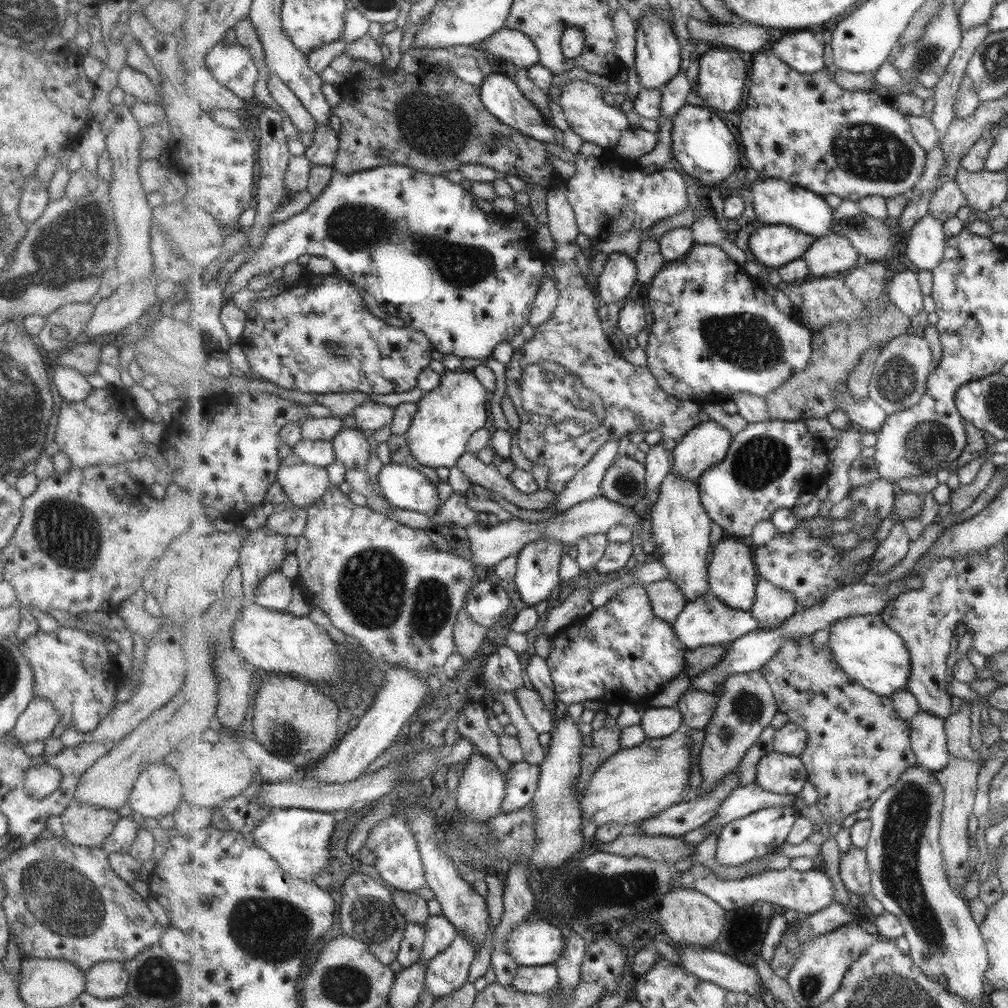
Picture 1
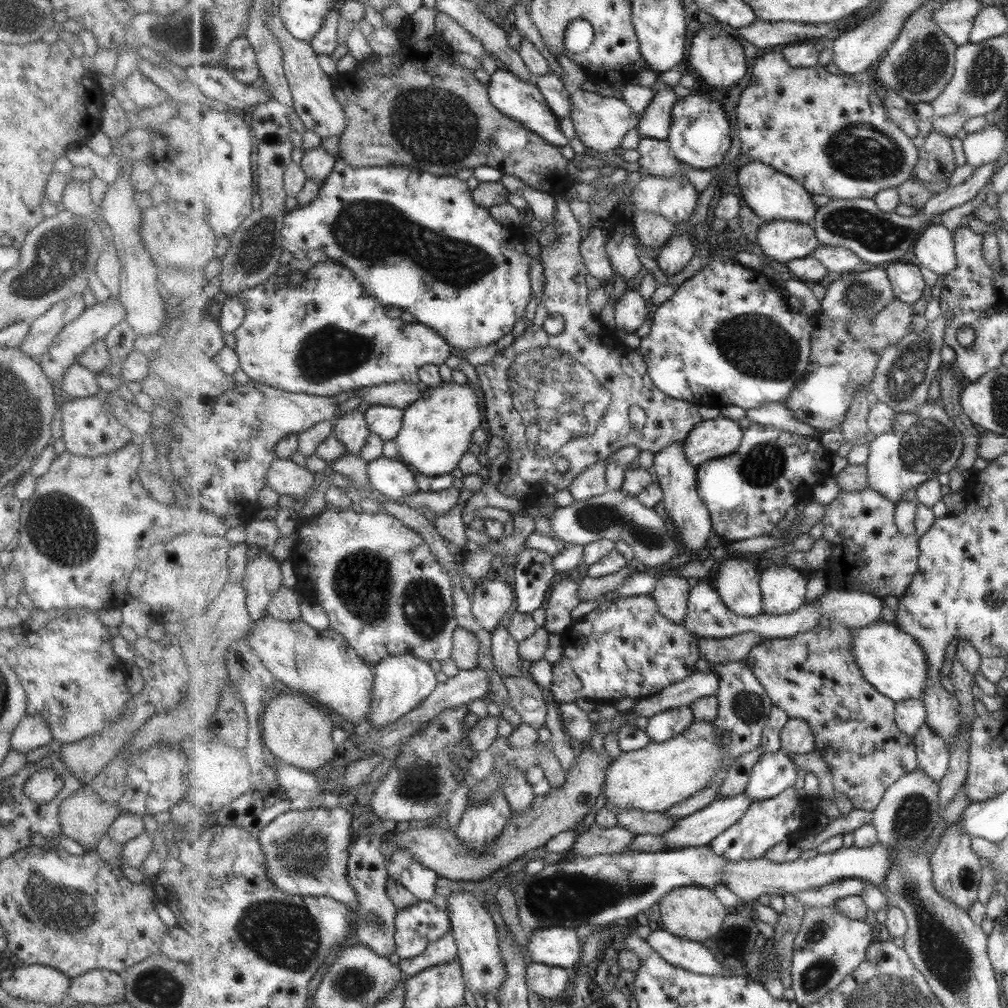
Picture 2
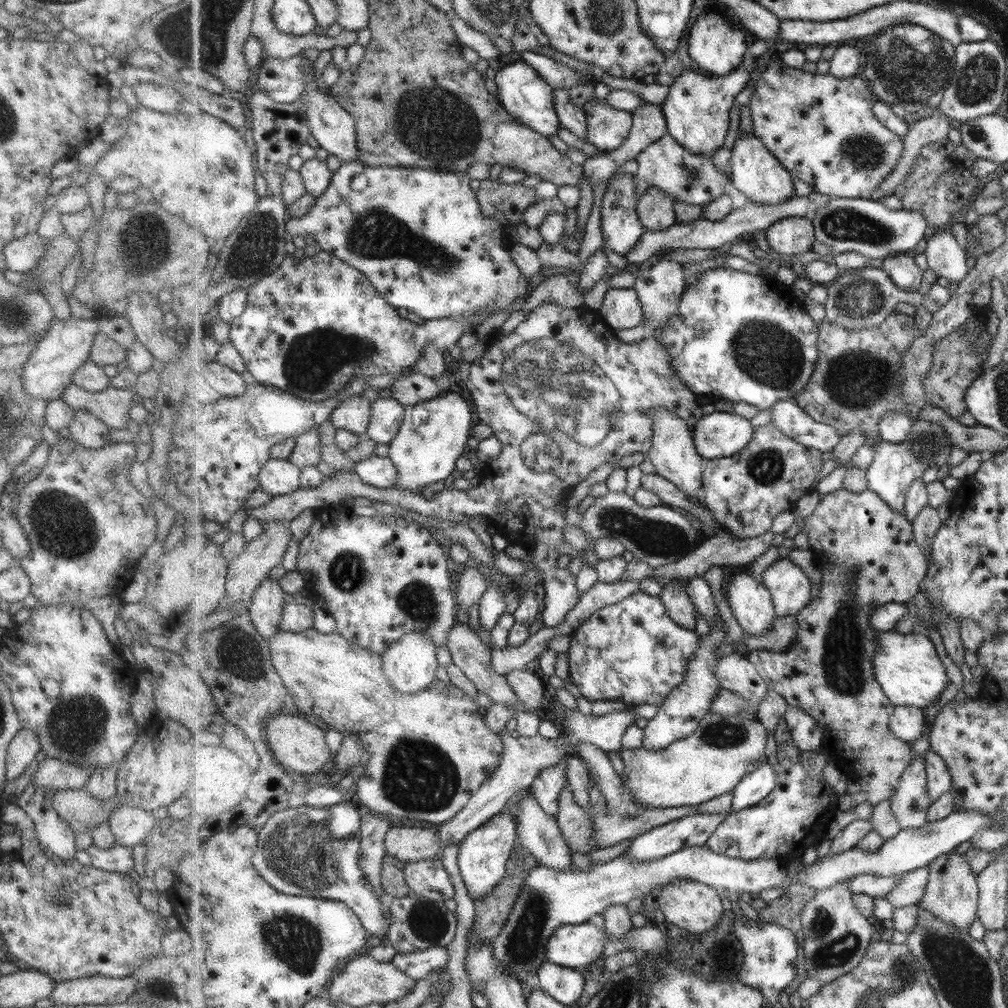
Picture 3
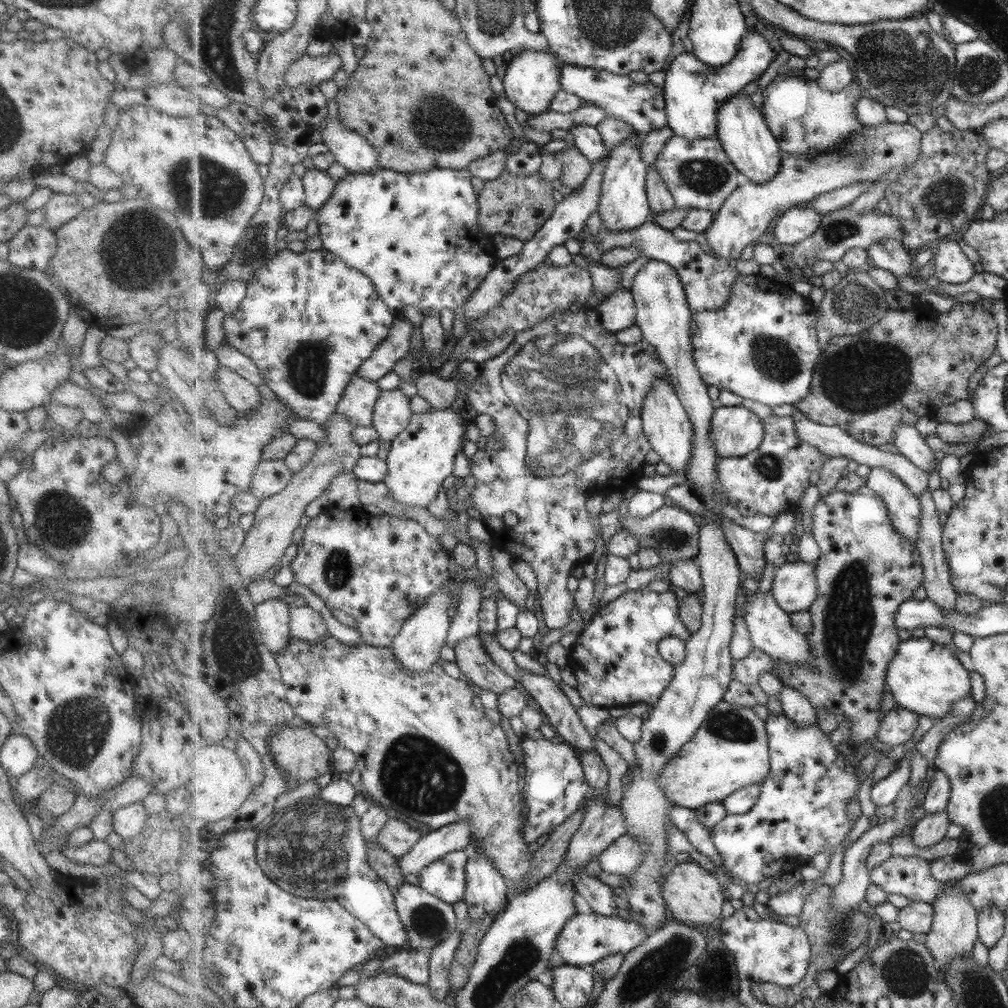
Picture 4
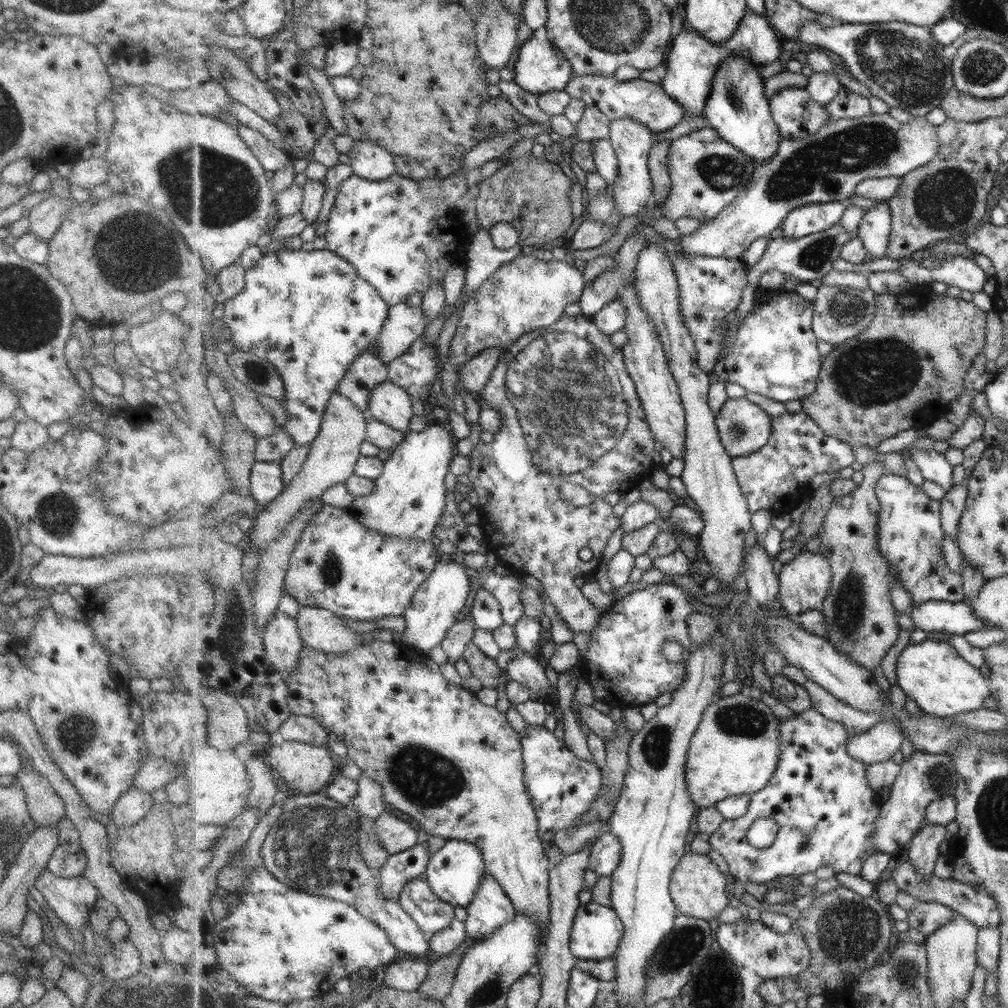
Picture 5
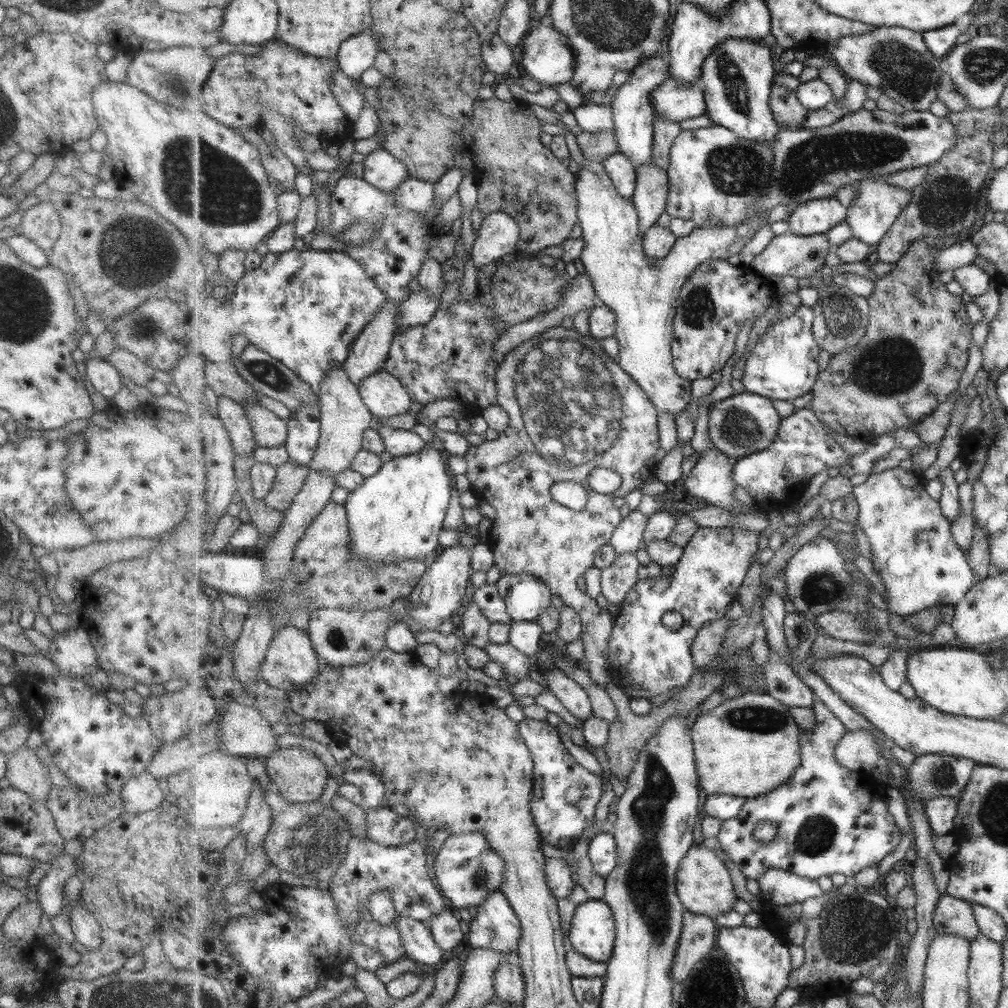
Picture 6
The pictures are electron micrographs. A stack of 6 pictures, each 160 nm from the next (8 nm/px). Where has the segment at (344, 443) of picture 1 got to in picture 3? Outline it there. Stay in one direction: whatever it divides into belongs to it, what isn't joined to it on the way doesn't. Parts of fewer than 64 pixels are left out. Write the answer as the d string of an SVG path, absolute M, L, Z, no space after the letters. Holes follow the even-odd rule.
M361 394L348 396L340 407L334 410L330 420L337 429L345 429L354 432L362 438L367 437L372 417L372 404Z

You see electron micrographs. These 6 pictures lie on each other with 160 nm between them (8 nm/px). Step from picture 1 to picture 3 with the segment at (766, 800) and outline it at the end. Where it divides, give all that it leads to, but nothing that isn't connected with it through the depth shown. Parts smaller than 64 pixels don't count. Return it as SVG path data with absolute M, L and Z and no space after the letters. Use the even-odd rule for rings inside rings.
M733 808L727 813L713 814L705 813L687 815L685 818L675 820L657 826L639 836L639 838L632 839L633 844L629 847L629 851L625 853L625 858L631 858L633 862L645 862L649 859L660 859L663 857L675 854L675 852L682 850L682 848L692 848L706 846L707 841L718 831L719 826L728 819L728 816L735 810Z

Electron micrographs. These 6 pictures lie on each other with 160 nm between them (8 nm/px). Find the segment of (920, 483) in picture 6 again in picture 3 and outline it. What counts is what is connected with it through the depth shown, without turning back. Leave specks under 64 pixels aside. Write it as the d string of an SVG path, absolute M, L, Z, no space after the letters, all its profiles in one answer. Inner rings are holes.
M919 418L911 427L909 436L900 443L883 440L876 448L875 458L866 470L868 488L874 490L879 496L896 511L904 514L906 501L909 499L911 485L921 478L929 468L941 468L950 461L954 442L947 429L936 422Z

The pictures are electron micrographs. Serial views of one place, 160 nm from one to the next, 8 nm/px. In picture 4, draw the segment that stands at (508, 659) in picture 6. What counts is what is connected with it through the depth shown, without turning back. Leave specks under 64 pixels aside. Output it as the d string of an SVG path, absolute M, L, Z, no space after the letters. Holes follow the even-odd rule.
M523 669L522 677L519 680L520 687L528 693L529 697L535 706L539 707L540 711L545 714L547 722L552 728L565 740L575 747L579 752L588 752L588 750L595 750L595 740L593 735L589 734L589 730L585 728L585 724L581 722L581 716L577 714L575 706L569 702L567 694L559 685L555 684L552 679L543 675L537 675L527 672Z

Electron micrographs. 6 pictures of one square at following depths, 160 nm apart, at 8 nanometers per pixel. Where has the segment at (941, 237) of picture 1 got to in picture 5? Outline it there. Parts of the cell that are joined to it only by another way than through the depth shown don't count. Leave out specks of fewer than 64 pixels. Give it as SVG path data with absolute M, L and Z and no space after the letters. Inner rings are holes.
M955 255L942 261L942 265L933 269L933 278L943 282L947 287L957 286L961 291L979 292L987 282L987 274L983 268L977 266L972 258Z

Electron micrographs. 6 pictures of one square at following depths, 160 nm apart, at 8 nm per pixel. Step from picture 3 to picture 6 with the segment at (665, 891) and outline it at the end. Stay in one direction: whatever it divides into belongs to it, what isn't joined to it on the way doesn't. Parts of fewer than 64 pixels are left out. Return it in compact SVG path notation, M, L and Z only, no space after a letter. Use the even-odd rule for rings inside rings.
M695 844L687 857L682 860L677 886L679 898L682 899L687 911L713 919L733 910L733 904L737 900L729 867L727 868L721 858L717 858L717 852L705 848L702 844Z

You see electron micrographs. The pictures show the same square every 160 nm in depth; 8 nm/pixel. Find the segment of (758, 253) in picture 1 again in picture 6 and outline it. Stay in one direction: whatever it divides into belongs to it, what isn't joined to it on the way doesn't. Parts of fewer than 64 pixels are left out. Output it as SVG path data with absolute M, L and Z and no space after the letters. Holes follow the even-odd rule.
M837 197L811 200L791 212L789 230L795 235L828 234L847 221L848 213L848 207Z

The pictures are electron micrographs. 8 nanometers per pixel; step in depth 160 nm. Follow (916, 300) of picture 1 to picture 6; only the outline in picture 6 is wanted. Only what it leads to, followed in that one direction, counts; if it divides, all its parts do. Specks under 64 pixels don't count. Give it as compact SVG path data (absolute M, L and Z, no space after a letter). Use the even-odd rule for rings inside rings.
M888 176L864 178L857 186L858 197L854 204L848 207L847 224L851 226L854 238L869 246L878 246L891 230L891 226L895 225L903 209L911 202L912 191L893 186L888 182Z

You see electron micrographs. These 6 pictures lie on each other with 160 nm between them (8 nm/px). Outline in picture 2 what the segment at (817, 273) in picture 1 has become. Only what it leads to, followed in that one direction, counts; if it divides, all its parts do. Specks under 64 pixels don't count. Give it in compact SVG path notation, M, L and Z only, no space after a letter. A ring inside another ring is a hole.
M821 244L814 250L814 257L821 260L829 272L845 274L864 267L862 258L850 248Z

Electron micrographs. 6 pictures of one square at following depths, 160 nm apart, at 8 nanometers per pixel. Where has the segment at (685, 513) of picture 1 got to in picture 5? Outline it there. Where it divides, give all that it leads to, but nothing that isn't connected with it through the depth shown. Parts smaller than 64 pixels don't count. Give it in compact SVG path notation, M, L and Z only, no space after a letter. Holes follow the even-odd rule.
M634 280L622 288L617 299L622 300L622 303L628 306L625 330L630 340L622 349L627 372L633 378L643 408L646 410L647 422L650 424L656 440L662 442L664 448L669 450L674 458L683 458L688 435L686 410L679 392L678 382L675 382L675 376L671 374L671 367L667 365L666 350L660 341L659 333L640 305Z

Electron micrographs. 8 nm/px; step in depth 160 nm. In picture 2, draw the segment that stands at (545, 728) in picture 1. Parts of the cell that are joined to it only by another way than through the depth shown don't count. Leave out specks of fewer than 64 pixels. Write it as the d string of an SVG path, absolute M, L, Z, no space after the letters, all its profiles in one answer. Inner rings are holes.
M526 675L505 676L504 681L511 695L511 705L522 717L522 723L534 726L537 730L546 726L548 703L545 702L542 686Z

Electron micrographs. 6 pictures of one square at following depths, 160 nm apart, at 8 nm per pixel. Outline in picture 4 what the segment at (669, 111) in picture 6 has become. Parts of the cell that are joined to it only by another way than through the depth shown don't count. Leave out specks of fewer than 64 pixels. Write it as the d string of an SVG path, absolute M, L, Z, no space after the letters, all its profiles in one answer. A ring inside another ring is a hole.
M572 64L560 66L562 90L583 98L587 104L599 106L609 118L625 120L637 134L646 134L656 129L669 127L667 104L663 88L650 82L635 84L629 76L613 74L607 70L583 68Z

